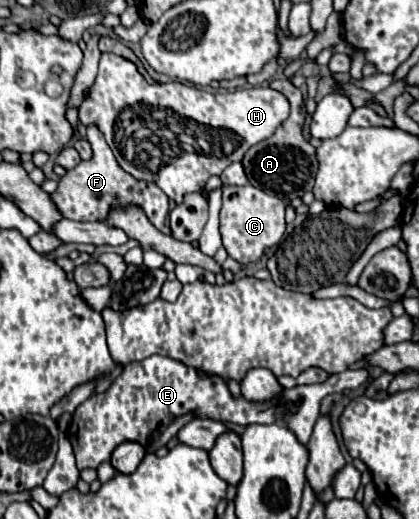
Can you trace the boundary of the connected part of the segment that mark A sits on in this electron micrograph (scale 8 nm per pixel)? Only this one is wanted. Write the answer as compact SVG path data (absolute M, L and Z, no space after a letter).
M276 79L272 81L272 85L276 91L280 91L288 103L290 103L290 115L288 119L274 131L274 135L254 147L250 147L250 151L246 151L242 165L246 167L246 175L248 181L262 189L262 191L270 191L276 197L280 197L282 201L292 201L302 197L306 191L312 191L314 187L314 177L318 171L318 159L314 155L314 147L308 143L308 139L304 137L304 119L306 119L306 109L304 109L304 101L302 101L302 93L298 91L298 87L294 87L288 79Z

